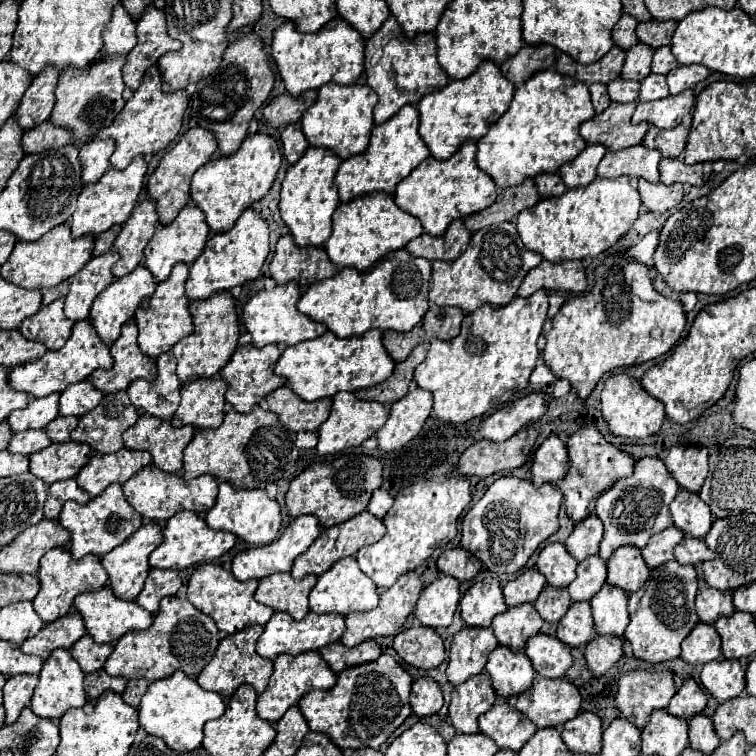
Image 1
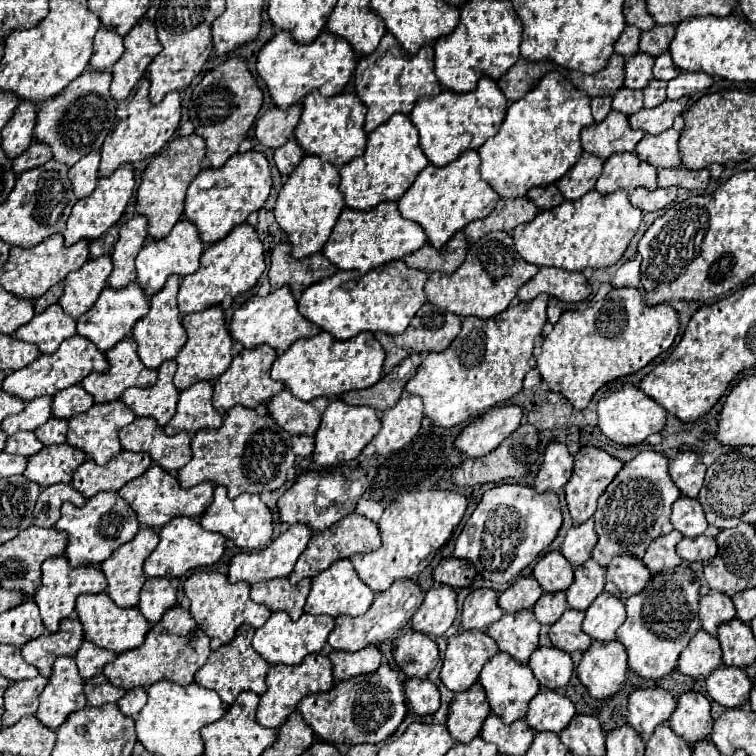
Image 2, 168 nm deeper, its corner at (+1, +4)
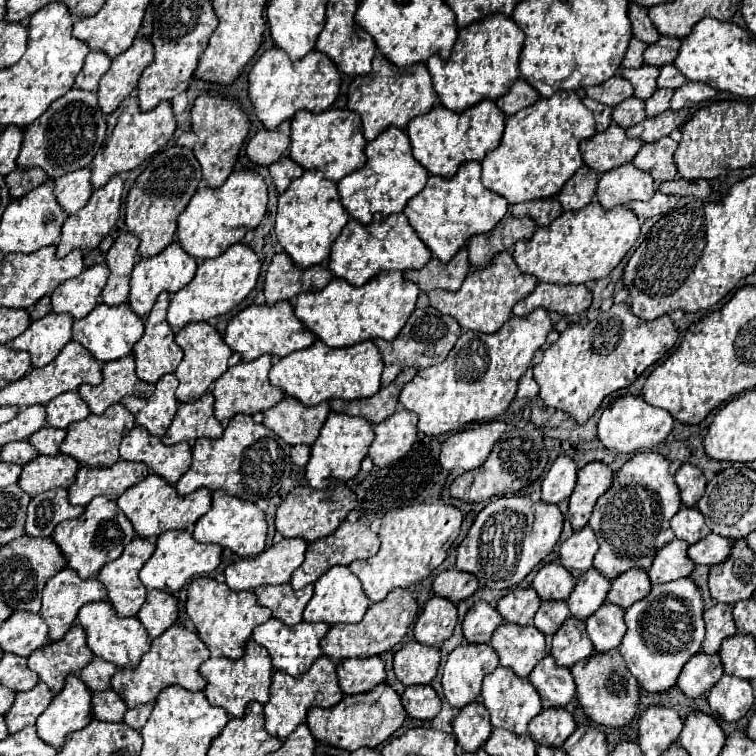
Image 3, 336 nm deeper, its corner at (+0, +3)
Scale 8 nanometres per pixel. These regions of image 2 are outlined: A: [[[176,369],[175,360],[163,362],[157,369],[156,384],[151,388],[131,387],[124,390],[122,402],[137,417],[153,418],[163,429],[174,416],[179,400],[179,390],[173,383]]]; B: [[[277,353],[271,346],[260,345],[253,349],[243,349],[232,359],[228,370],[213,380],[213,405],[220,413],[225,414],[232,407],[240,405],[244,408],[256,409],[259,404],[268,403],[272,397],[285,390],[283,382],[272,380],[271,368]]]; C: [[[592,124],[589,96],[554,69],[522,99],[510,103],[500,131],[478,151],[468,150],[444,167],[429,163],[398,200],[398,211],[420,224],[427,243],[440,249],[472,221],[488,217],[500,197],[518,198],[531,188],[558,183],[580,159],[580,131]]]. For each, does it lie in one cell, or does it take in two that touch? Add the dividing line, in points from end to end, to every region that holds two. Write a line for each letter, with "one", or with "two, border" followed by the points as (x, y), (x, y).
A: one
B: one
C: two, border (477, 151), (480, 159), (479, 171), (481, 177), (501, 196)

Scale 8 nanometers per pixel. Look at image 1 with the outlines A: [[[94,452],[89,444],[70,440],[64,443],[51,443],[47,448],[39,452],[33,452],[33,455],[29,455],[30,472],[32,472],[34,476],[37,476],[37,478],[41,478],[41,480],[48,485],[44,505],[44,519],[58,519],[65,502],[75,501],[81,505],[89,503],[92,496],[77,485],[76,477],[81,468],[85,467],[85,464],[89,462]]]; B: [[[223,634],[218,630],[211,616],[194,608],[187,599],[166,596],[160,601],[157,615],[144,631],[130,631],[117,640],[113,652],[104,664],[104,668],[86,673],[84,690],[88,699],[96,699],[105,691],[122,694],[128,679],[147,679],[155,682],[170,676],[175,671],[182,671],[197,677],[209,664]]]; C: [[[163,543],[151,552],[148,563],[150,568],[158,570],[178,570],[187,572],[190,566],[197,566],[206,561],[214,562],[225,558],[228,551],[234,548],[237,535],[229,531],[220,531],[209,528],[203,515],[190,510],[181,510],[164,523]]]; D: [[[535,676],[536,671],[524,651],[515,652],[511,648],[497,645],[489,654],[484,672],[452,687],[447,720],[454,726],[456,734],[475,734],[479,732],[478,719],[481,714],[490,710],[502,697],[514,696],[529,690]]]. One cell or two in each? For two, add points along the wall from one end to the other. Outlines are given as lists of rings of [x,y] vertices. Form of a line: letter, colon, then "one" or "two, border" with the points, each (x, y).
A: two, border (75, 477), (59, 479), (48, 485)
B: two, border (103, 669), (110, 675), (123, 676), (127, 679)
C: one
D: two, border (484, 671), (489, 676), (494, 692), (499, 698)

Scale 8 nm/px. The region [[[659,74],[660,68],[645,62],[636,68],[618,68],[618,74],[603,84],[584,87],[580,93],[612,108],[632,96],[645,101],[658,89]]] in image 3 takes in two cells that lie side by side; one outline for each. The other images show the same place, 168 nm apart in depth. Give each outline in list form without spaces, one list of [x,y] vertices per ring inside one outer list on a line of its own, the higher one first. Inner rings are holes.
[[[645,62],[636,68],[618,68],[618,75],[627,79],[633,86],[634,97],[645,101],[658,89],[657,79],[660,68]]]
[[[615,74],[603,84],[582,88],[580,93],[602,103],[602,105],[609,105],[609,107],[614,108],[621,101],[634,96],[634,89],[627,79]]]

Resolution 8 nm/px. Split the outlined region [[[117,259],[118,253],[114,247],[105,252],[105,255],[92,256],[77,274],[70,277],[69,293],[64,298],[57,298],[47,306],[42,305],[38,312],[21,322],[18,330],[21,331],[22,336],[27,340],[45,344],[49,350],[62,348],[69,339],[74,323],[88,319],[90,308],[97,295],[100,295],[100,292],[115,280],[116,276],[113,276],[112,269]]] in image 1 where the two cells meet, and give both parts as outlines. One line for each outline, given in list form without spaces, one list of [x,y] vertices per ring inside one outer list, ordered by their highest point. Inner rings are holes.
[[[111,247],[105,255],[92,256],[89,262],[70,277],[69,293],[64,297],[64,314],[77,322],[89,317],[93,301],[115,280],[112,269],[117,263],[117,249]]]
[[[57,298],[23,320],[18,330],[27,340],[43,343],[49,350],[59,350],[69,339],[73,326],[74,322],[64,314],[64,298]]]

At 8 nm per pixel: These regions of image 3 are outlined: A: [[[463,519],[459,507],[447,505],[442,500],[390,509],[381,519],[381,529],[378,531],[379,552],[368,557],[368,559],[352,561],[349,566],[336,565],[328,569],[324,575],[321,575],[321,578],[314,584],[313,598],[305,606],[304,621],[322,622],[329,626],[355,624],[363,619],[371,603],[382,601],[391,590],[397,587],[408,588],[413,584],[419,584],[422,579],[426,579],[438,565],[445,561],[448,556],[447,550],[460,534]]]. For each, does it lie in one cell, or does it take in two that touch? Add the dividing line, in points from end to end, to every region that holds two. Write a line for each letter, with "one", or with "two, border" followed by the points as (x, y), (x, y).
A: two, border (349, 566), (348, 568), (356, 576), (366, 597), (371, 602)

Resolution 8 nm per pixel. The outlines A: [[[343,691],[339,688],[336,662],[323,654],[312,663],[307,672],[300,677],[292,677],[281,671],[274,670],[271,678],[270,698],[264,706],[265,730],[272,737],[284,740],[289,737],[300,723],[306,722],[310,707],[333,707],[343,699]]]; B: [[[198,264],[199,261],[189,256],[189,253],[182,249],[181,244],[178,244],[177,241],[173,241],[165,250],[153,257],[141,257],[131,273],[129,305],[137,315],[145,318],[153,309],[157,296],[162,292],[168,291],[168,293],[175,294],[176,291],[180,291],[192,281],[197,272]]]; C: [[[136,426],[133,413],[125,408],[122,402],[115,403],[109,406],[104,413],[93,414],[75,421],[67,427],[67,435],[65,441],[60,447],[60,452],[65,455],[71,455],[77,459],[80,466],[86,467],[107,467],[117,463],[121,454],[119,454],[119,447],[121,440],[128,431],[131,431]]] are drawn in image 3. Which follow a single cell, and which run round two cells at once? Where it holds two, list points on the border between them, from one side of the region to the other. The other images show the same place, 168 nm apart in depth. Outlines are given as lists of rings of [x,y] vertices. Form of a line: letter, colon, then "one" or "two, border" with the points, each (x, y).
A: one
B: one
C: one

